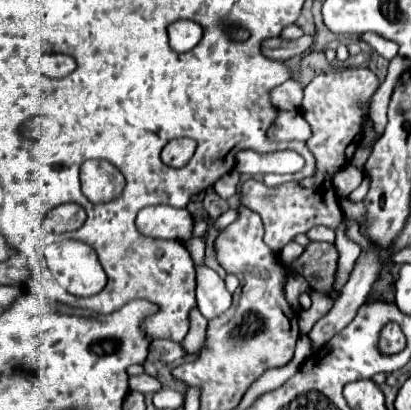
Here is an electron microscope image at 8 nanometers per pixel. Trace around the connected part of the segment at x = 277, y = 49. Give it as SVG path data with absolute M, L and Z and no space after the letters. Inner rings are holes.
M304 34L296 41L286 41L286 39L278 39L278 37L270 37L266 39L266 43L262 43L262 53L266 57L274 60L288 60L294 56L302 55L312 46L314 35Z

